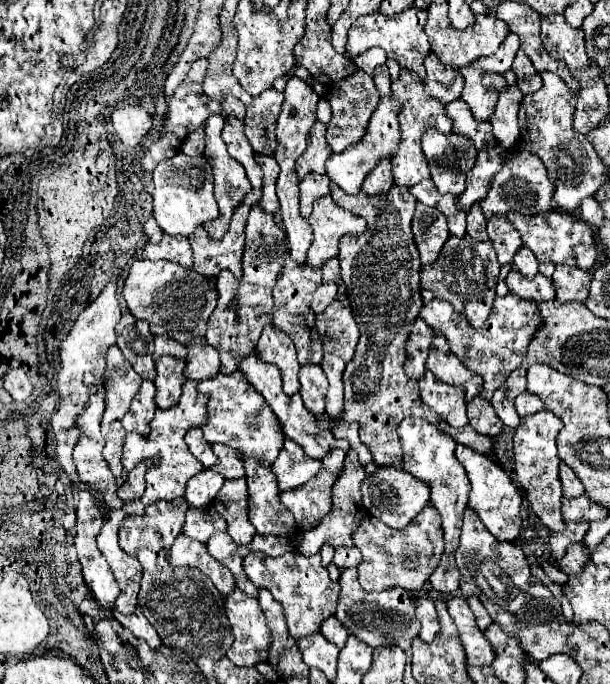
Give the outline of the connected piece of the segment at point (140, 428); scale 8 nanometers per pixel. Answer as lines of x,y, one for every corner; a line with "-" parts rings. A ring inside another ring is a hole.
143,380
139,392
135,394
133,402
131,402
131,410
125,414
123,420
123,428
125,432
137,432
143,438
149,436
149,422
155,414
157,406
155,406
155,388
151,380

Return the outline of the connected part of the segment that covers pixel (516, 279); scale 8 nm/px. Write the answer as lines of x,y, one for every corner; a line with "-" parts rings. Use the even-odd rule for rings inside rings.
511,270
507,276
507,286
519,298
527,298
535,302
545,302
545,300
555,298
555,288
553,288
551,278
545,278
543,274
537,274
533,280
527,280
517,270

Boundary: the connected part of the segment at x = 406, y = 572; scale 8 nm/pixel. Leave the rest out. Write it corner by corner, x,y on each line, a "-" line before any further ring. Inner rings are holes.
427,504
419,516
413,518
409,526
403,530
393,530
377,518
365,518
359,530
353,534
355,546
361,550
363,560
357,566
359,582
367,592
381,592
391,588
405,590
421,590
429,580
431,572
439,566
443,554
443,528
441,516
435,506

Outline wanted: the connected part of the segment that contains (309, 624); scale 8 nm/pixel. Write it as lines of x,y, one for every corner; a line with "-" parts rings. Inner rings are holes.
251,552
243,562
247,578
257,588
267,588
277,602
285,608
285,618
289,632
295,640
315,634
321,628
321,622
335,614
337,598
339,598
339,582
333,582
329,578
327,568
321,564
321,556
303,556
299,552
287,552
285,556
271,558
259,552

